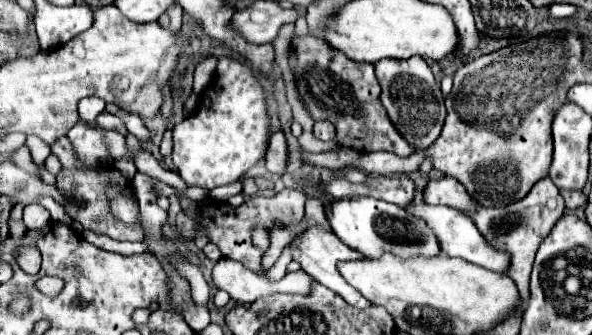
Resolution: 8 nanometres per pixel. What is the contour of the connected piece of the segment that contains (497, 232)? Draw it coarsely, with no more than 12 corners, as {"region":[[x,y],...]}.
{"region":[[551,178],[523,200],[479,206],[471,220],[511,256],[507,276],[529,298],[537,248],[563,216]]}

